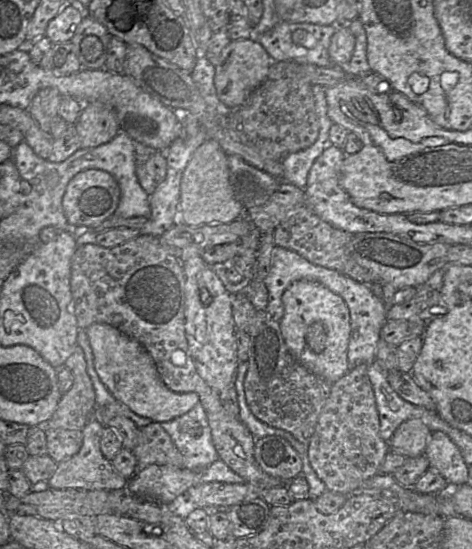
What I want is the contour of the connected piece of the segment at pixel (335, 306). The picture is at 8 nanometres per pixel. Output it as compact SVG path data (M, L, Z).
M299 280L284 291L282 302L284 314L279 323L292 355L311 372L330 383L339 380L349 371L347 352L351 329L345 301L321 283Z

